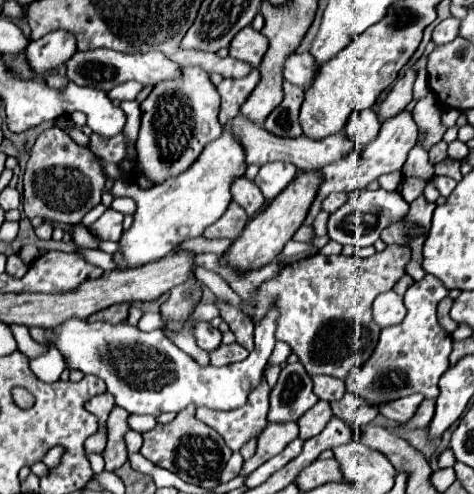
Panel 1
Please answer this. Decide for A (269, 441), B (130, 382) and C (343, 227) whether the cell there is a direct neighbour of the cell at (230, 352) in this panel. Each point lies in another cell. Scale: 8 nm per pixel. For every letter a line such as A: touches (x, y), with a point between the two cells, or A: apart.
A: apart
B: touches (229, 364)
C: apart

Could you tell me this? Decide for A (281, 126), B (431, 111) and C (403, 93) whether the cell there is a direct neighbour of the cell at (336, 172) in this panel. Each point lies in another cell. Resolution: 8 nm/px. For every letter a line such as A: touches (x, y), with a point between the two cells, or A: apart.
A: apart
B: touches (416, 127)
C: touches (393, 117)

